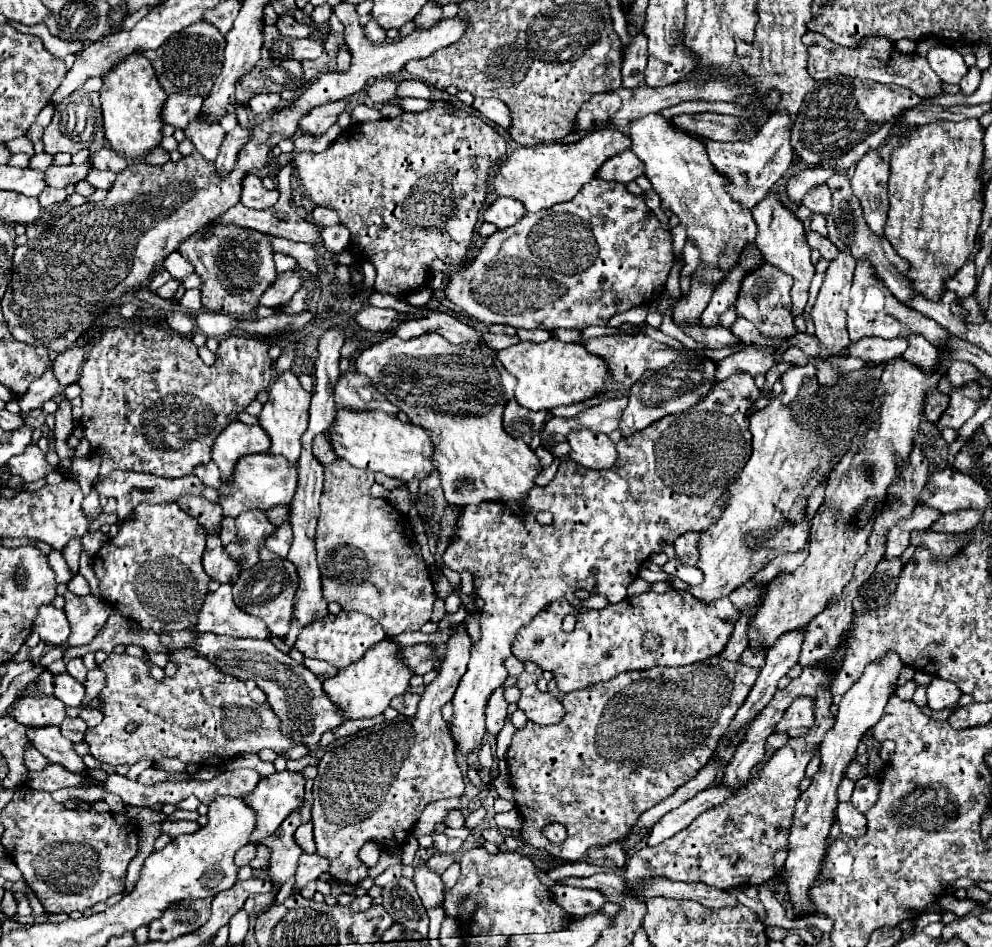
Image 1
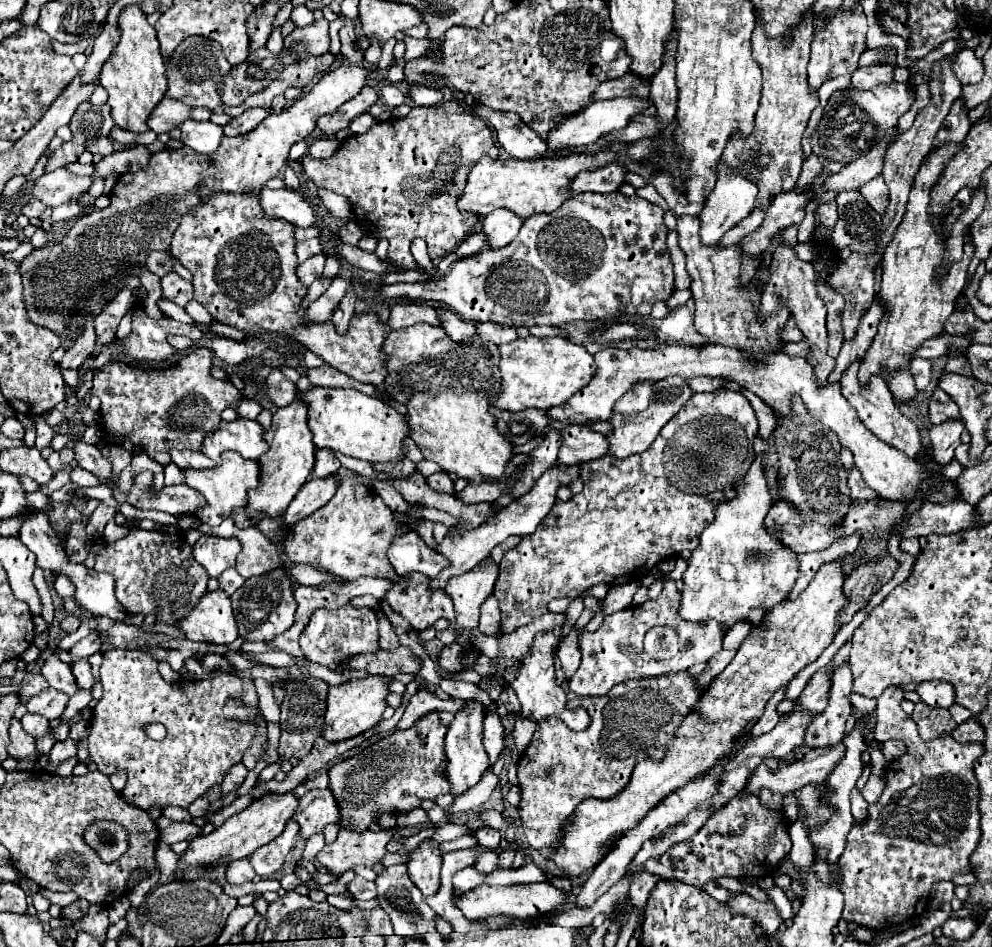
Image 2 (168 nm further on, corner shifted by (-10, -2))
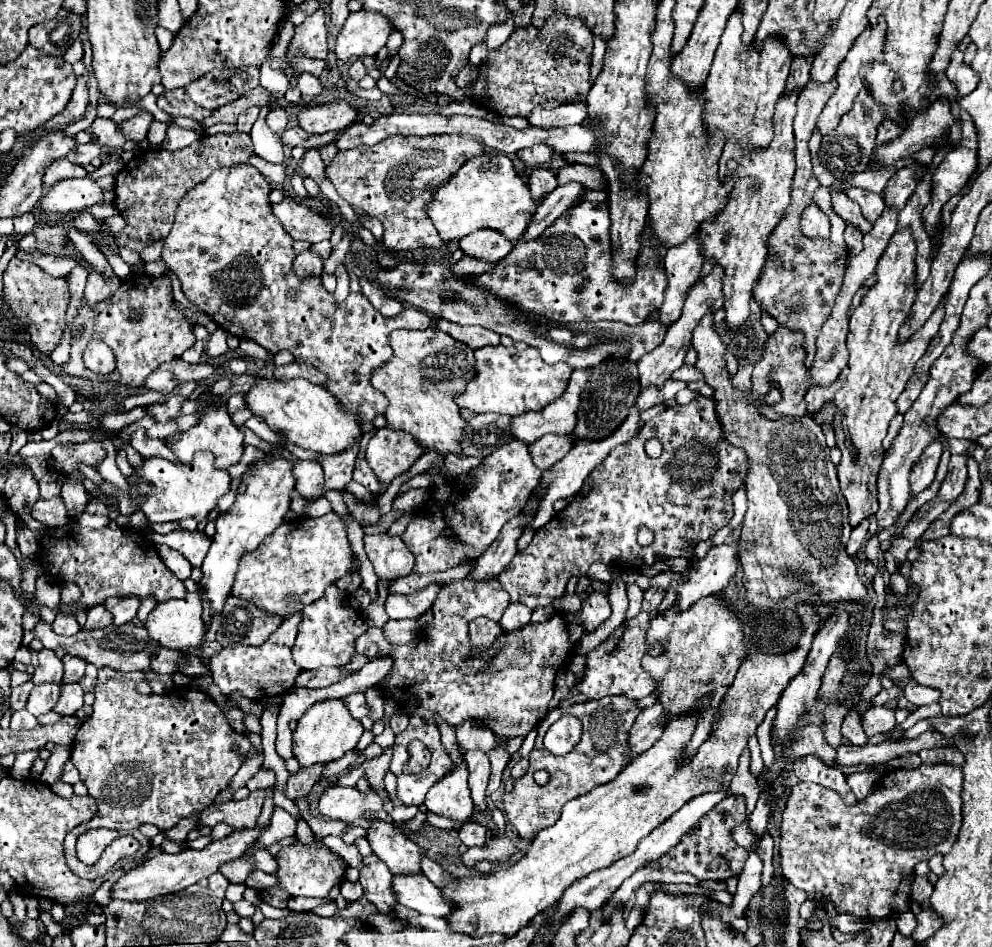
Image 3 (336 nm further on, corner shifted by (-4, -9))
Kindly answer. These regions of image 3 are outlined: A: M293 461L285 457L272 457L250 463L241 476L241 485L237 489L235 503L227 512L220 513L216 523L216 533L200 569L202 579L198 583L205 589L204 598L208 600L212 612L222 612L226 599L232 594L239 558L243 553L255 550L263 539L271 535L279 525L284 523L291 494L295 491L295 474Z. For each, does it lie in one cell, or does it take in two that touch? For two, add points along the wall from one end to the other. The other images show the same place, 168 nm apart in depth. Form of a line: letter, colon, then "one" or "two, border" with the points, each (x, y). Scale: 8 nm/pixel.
A: one

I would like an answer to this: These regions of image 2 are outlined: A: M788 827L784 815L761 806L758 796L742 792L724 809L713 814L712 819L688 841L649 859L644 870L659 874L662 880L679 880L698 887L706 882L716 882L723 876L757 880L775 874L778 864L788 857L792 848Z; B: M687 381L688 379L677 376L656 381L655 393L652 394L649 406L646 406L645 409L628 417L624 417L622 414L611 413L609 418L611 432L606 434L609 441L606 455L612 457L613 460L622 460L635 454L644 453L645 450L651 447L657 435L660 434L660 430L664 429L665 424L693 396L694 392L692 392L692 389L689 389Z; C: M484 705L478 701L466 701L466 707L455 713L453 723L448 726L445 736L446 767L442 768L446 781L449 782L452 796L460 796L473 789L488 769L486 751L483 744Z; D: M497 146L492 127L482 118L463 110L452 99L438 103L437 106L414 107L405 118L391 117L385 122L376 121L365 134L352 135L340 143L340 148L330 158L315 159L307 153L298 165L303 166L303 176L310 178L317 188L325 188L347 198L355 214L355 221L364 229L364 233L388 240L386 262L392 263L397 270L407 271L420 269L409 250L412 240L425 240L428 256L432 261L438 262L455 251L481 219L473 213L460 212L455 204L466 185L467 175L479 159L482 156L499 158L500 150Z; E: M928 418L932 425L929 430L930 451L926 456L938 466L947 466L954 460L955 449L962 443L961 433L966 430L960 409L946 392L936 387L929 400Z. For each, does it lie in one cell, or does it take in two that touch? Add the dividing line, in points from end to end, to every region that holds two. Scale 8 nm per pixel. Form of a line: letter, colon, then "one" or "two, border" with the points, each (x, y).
A: one
B: one
C: one
D: one
E: two, border (961, 421), (948, 420), (932, 425)

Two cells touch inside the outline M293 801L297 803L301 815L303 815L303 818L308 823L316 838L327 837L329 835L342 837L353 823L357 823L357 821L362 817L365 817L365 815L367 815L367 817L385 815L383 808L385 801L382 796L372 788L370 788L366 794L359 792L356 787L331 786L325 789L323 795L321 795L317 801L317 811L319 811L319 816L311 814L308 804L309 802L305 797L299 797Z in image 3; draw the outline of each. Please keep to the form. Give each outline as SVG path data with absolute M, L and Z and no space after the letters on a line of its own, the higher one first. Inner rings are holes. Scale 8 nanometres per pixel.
M331 786L319 797L317 811L323 818L344 821L352 826L365 815L385 815L383 804L382 796L372 788L363 794L356 787Z
M299 797L293 801L297 803L301 815L303 815L303 818L308 823L316 838L327 837L329 835L342 837L342 835L351 827L344 821L312 815L309 809L309 802L305 797Z

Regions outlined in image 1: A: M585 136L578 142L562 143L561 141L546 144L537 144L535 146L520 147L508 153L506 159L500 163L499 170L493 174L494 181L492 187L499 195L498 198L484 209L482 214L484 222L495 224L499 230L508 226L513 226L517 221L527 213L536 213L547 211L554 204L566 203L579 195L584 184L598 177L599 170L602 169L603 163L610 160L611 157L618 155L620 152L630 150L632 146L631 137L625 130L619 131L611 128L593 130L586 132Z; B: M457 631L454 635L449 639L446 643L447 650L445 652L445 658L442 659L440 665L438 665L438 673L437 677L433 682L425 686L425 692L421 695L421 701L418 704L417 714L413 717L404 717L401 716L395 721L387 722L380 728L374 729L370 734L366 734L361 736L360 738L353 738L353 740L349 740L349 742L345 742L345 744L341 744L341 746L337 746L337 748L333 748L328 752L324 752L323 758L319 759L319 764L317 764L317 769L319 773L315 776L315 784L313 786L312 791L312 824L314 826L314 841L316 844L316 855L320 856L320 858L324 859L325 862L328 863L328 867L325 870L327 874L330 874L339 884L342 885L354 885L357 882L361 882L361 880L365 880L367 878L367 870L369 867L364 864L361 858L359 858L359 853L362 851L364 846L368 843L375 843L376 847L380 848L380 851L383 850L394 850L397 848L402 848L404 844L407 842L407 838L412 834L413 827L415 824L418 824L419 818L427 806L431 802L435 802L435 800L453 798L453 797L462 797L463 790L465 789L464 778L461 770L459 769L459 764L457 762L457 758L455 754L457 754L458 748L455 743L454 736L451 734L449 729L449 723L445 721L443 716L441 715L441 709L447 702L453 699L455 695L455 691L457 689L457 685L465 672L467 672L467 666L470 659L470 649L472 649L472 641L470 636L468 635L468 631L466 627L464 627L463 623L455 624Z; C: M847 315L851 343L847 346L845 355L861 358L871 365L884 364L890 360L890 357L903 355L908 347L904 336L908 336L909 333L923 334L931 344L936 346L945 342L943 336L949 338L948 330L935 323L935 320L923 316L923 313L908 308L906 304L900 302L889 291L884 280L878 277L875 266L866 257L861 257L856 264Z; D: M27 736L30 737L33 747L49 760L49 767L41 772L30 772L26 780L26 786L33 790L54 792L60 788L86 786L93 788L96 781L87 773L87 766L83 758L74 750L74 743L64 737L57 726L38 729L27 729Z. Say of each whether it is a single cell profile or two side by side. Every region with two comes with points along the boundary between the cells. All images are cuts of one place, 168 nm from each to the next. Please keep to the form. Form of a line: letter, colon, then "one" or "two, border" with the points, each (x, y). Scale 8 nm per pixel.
A: two, border (499, 196), (515, 197), (523, 204), (527, 211)
B: one
C: two, border (903, 337), (865, 336), (851, 342)
D: two, border (50, 763), (59, 763), (67, 770), (79, 775), (84, 780), (84, 784)

